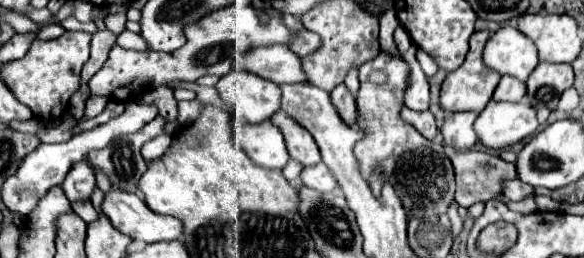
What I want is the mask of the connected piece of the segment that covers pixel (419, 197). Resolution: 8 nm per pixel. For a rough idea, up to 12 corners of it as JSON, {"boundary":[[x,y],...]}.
{"boundary":[[359,67],[355,155],[375,195],[387,175],[409,217],[463,223],[451,161],[399,117],[409,67]]}

